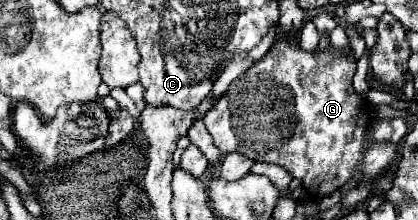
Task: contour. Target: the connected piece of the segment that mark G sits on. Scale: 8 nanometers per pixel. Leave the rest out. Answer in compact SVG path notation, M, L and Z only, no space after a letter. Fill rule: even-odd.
M277 40L269 54L255 62L243 76L239 76L223 94L219 104L203 118L215 146L223 154L239 152L255 162L273 162L287 168L293 178L301 180L313 198L323 198L341 190L351 178L353 168L361 166L363 180L375 178L385 172L397 154L393 142L367 142L369 116L365 100L353 90L351 78L355 74L355 58L339 58L331 48L325 52L305 52L293 40Z

